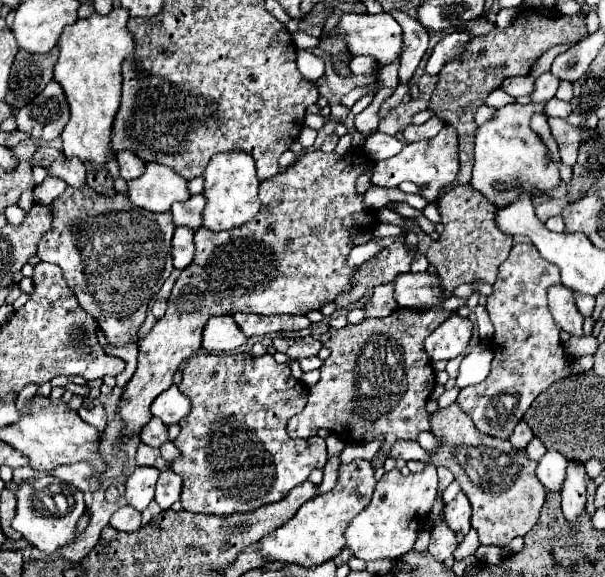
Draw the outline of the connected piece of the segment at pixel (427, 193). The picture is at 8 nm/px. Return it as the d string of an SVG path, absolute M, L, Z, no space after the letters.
M446 124L442 128L442 132L438 136L434 136L432 140L406 144L398 156L376 162L374 172L372 172L372 184L384 186L384 188L396 188L404 180L410 180L410 182L418 184L418 188L422 190L422 196L428 202L436 202L438 192L444 186L448 186L450 182L454 182L456 174L458 174L458 138L456 138L454 126Z

